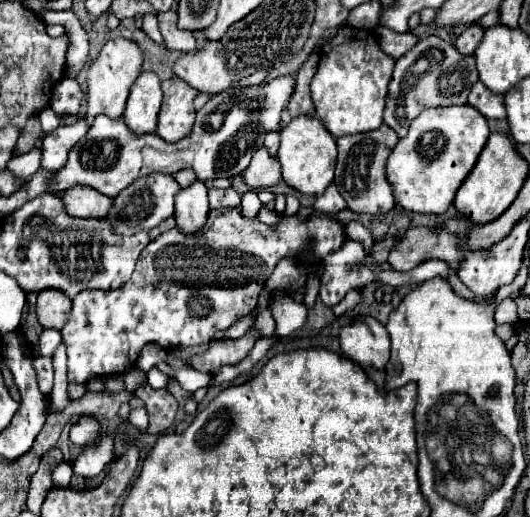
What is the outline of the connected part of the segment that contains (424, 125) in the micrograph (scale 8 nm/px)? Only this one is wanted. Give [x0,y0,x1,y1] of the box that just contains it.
[387,104,489,214]

